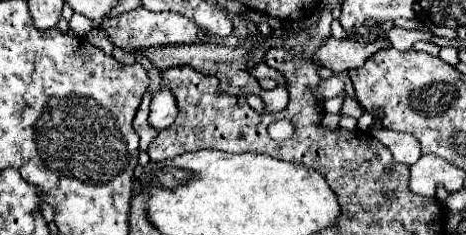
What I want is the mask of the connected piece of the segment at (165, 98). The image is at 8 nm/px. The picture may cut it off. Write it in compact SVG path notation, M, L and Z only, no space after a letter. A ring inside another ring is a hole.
M163 84L157 94L153 96L151 102L151 114L149 114L149 124L157 130L163 130L167 126L173 124L173 120L177 118L177 100L169 88L169 84Z

